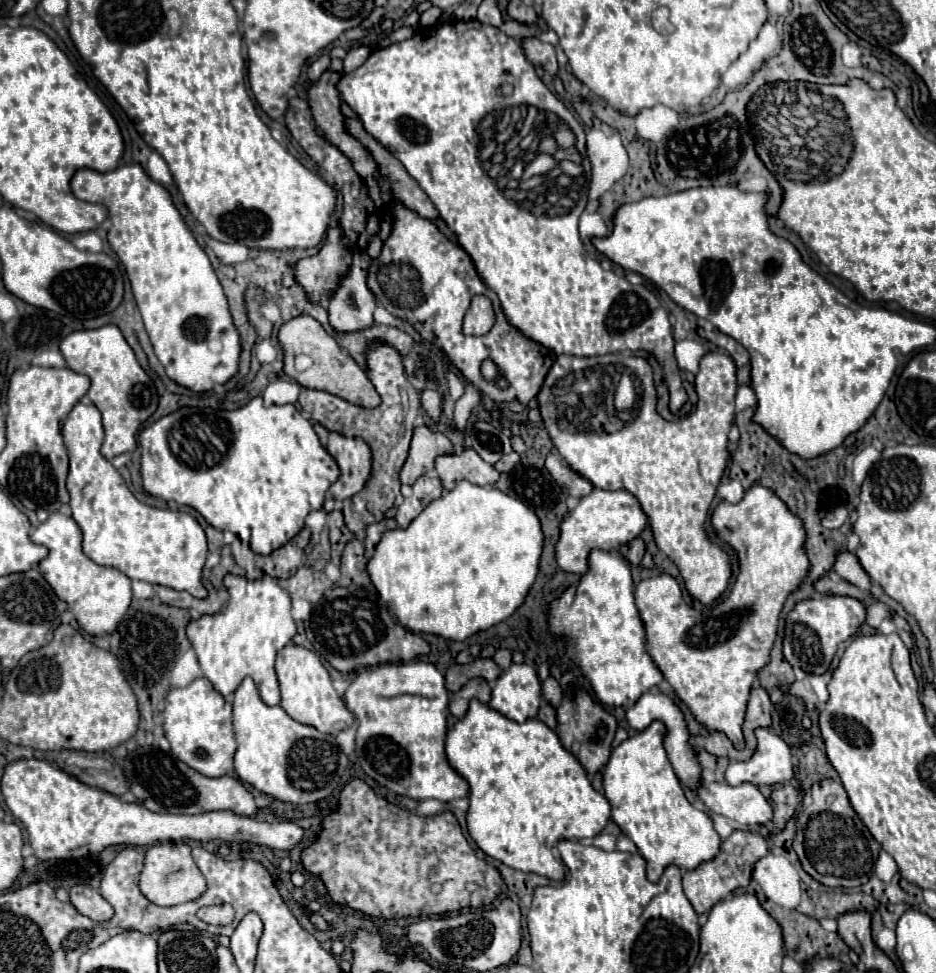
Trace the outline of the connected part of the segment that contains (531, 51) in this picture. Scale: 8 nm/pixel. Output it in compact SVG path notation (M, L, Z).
M527 38L523 40L523 48L525 48L526 58L535 67L542 67L551 78L557 78L557 56L555 56L555 48L547 42L541 42L539 38Z

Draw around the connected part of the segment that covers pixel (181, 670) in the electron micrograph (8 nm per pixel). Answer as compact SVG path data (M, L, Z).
M189 650L177 660L177 664L171 672L171 688L183 688L183 686L191 684L195 678L201 678L201 676L203 676L203 672L199 668L197 656L195 656L193 650Z

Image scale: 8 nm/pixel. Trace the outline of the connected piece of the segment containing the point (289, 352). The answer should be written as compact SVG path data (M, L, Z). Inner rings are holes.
M299 316L299 318L293 318L291 322L285 322L281 328L279 328L279 344L283 348L283 370L287 376L291 376L293 380L297 380L303 388L313 388L313 390L325 390L329 394L335 394L351 404L357 404L357 406L363 406L363 408L375 408L379 406L381 398L375 390L375 386L371 384L369 376L365 374L365 370L361 370L351 356L343 354L339 344L323 330L323 326L319 326L319 322L315 322L315 318L311 316ZM297 354L307 354L313 358L313 366L305 372L297 372L295 370L295 356Z

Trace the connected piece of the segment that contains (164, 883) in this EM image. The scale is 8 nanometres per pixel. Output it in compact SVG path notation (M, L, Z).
M159 842L149 846L143 862L143 874L139 878L139 890L149 902L157 906L175 906L183 902L191 902L205 894L207 880L203 878L201 870L193 862L191 848L185 842Z

